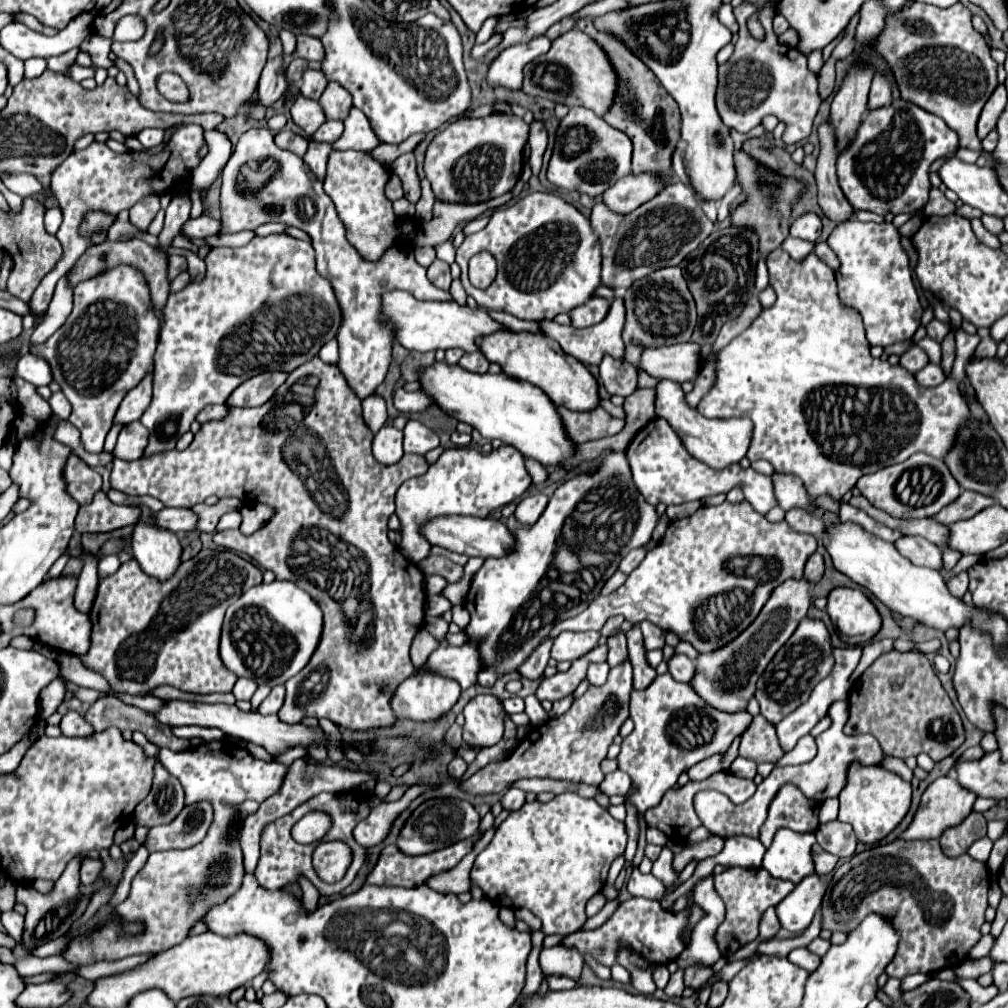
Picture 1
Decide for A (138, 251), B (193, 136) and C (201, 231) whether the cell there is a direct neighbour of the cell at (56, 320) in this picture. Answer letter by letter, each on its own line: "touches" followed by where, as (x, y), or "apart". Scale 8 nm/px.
A: touches (69, 281)
B: touches (51, 299)
C: apart

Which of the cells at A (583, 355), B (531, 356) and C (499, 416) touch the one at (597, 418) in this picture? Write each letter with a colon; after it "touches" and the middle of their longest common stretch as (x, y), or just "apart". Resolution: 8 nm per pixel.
A: apart
B: touches (576, 410)
C: touches (563, 425)

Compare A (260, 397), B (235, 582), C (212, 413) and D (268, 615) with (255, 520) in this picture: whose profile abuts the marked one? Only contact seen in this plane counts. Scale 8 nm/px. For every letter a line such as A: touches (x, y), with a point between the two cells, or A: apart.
A: apart
B: apart
C: apart
D: apart

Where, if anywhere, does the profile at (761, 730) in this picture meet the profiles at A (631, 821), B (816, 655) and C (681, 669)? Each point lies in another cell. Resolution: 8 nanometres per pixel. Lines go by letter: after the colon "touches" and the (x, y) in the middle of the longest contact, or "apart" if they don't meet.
A: apart
B: touches (765, 719)
C: apart

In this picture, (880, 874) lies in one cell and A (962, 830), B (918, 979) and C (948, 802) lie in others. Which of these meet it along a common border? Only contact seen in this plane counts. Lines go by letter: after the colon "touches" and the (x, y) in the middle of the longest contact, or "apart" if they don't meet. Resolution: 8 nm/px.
A: touches (946, 854)
B: touches (916, 973)
C: touches (917, 839)

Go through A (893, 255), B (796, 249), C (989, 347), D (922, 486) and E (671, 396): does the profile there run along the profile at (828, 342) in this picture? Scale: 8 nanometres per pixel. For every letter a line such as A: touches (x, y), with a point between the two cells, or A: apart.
A: touches (851, 308)
B: touches (792, 256)
C: touches (979, 342)
D: touches (899, 463)
E: touches (730, 418)

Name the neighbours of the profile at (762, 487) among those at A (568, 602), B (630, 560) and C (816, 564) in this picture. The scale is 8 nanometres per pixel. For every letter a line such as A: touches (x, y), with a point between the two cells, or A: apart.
A: touches (634, 482)
B: apart
C: apart

